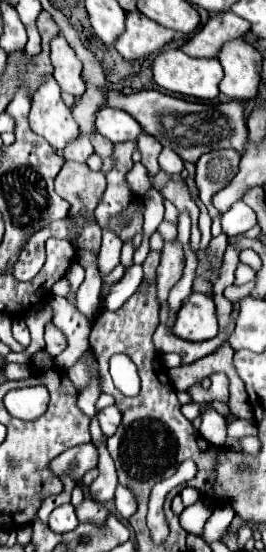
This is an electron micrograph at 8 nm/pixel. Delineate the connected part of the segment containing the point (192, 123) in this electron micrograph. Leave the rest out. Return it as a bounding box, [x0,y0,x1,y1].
[105,90,247,164]

